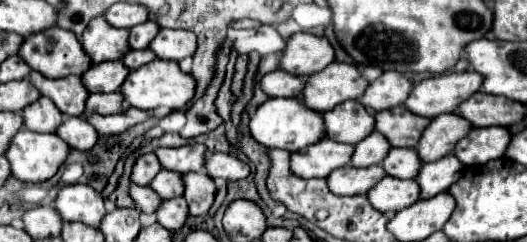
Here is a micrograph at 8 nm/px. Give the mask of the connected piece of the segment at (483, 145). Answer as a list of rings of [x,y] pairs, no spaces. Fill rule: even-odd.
[[[506,127],[472,129],[454,147],[454,155],[464,165],[484,165],[504,155],[510,143],[510,131]]]

